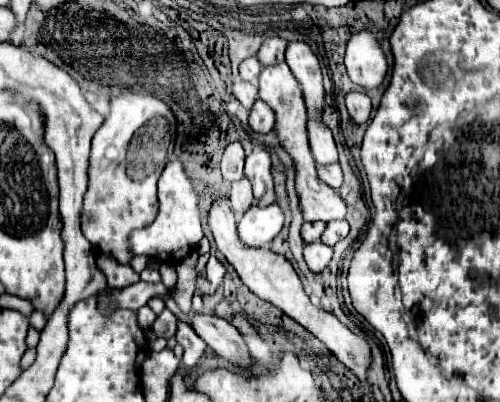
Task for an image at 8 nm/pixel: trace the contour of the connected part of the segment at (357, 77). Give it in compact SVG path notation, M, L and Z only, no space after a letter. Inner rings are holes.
M359 32L349 40L345 66L349 78L365 90L377 88L383 82L387 74L387 60L371 32Z

